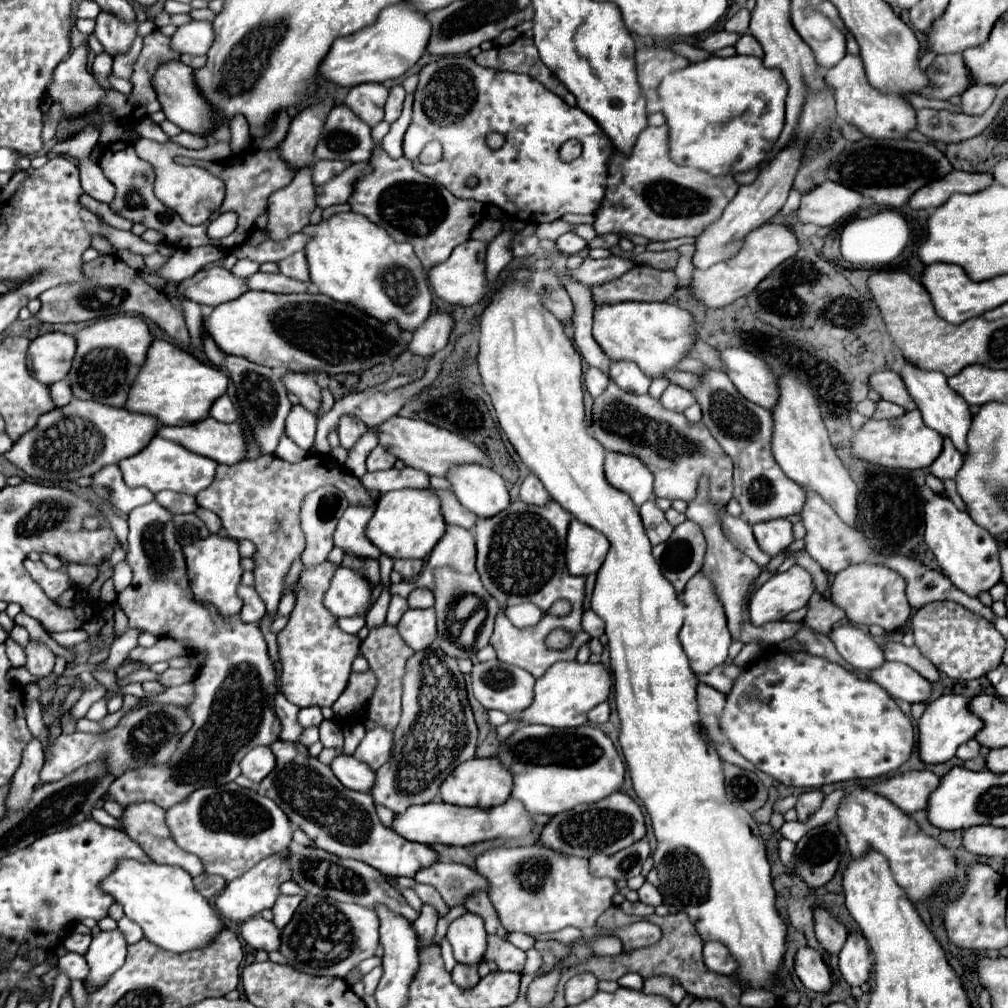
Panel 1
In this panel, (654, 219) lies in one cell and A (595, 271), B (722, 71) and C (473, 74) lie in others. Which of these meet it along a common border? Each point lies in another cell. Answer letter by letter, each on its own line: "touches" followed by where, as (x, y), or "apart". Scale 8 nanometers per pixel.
A: apart
B: touches (690, 166)
C: touches (605, 184)

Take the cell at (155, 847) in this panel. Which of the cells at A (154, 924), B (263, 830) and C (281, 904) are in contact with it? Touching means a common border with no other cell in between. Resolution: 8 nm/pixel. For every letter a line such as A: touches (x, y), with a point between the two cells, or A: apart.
A: touches (174, 866)
B: touches (179, 845)
C: apart

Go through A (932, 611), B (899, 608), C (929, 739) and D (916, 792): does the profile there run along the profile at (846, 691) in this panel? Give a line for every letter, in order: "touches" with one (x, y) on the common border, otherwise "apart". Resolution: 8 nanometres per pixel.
A: apart
B: apart
C: touches (915, 732)
D: touches (882, 777)

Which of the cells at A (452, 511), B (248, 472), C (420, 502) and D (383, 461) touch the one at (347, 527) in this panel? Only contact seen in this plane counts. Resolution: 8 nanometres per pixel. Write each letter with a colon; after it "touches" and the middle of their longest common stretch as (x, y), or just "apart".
A: apart
B: touches (362, 503)
C: touches (367, 535)
D: apart

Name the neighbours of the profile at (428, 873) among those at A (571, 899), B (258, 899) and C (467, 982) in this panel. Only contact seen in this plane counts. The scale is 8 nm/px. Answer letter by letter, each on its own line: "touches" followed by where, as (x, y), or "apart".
A: touches (484, 876)
B: apart
C: apart

